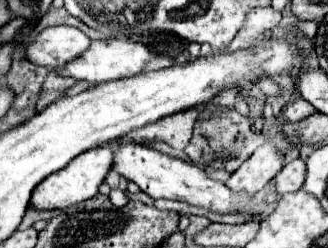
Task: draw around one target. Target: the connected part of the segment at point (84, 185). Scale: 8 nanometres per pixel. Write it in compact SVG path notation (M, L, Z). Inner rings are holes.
M98 146L98 148L82 152L68 166L64 166L60 172L54 172L52 176L42 180L34 188L30 206L40 208L40 210L54 210L54 208L64 210L72 204L78 204L78 202L84 202L84 200L96 196L100 184L106 180L106 174L112 168L112 158L114 158L114 150L110 146Z

